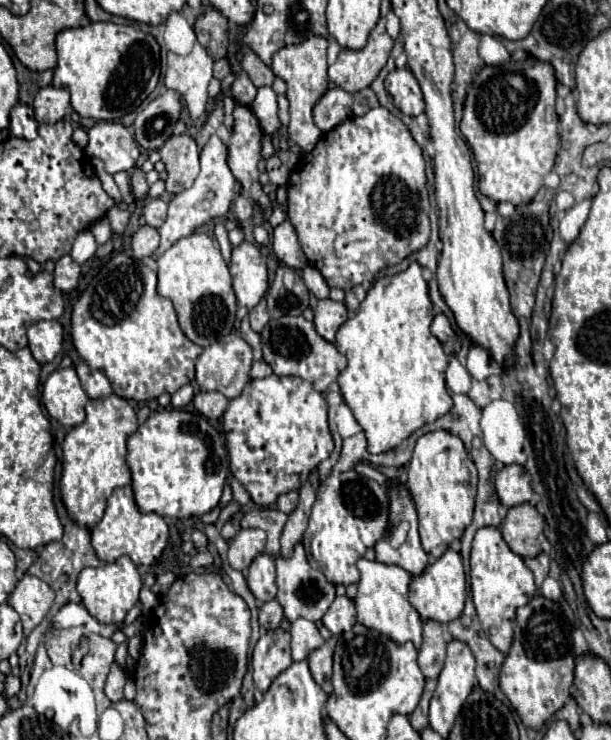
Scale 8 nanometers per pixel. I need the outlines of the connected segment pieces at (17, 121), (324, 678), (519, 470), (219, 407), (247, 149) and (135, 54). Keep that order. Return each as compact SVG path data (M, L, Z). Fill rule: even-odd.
M18 103L10 115L9 132L19 139L34 140L38 137L38 122L34 118L31 107Z
M331 637L323 647L315 649L309 653L309 669L311 675L315 679L315 683L327 693L333 693L333 685L331 685L331 657L333 657L333 649L335 649L335 637Z
M507 465L495 477L495 489L501 505L515 507L529 503L533 497L531 477L521 465Z
M201 391L193 399L195 409L207 419L219 419L225 413L227 403L229 403L229 399L225 395L221 395L221 393L217 393L217 391L209 391L209 393Z
M235 105L233 117L235 117L235 131L231 133L231 143L229 143L229 167L235 175L235 179L243 185L243 191L265 211L265 209L269 209L271 201L269 201L269 195L263 193L263 187L259 183L259 171L257 171L257 163L261 159L261 127L259 127L259 121L251 113L251 109L243 107L243 105Z
M91 23L87 27L63 29L57 39L57 67L53 73L53 87L63 87L71 93L71 105L81 117L113 121L133 113L151 95L159 81L159 45L153 35L147 35L133 25Z

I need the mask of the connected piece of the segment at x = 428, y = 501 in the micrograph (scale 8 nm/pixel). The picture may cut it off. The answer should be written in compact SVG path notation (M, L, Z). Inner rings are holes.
M433 431L419 437L409 469L407 469L407 489L411 491L417 515L419 533L423 549L437 559L445 547L461 539L465 527L473 519L473 503L477 493L477 469L463 441L447 431Z

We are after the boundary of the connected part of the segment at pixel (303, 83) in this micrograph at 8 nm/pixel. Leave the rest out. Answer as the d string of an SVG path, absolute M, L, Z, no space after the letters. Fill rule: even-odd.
M311 37L311 39L305 39L299 45L289 45L289 47L283 47L281 51L277 51L275 57L273 57L273 65L271 65L273 73L287 83L289 117L291 117L287 131L289 131L289 139L293 143L297 143L303 153L313 151L313 147L317 145L317 141L321 137L321 131L313 123L311 111L313 111L313 105L317 103L317 99L327 91L327 85L329 85L327 47L329 47L327 39Z

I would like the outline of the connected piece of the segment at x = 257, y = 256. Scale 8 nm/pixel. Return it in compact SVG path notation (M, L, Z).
M241 241L237 247L233 247L233 259L229 271L233 277L233 289L239 305L253 309L269 287L267 263L259 247L249 241Z

